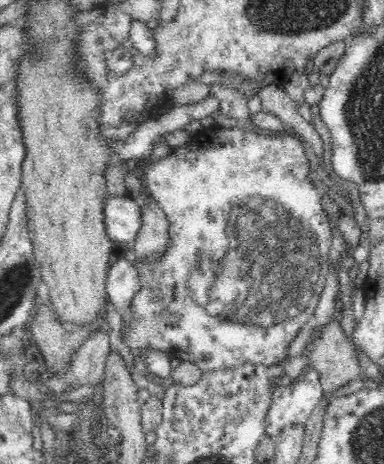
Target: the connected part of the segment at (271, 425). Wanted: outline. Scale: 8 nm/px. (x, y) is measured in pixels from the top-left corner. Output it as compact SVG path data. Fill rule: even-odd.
M315 369L309 370L299 383L277 386L265 418L266 434L275 439L285 425L304 425L322 396L323 387Z

